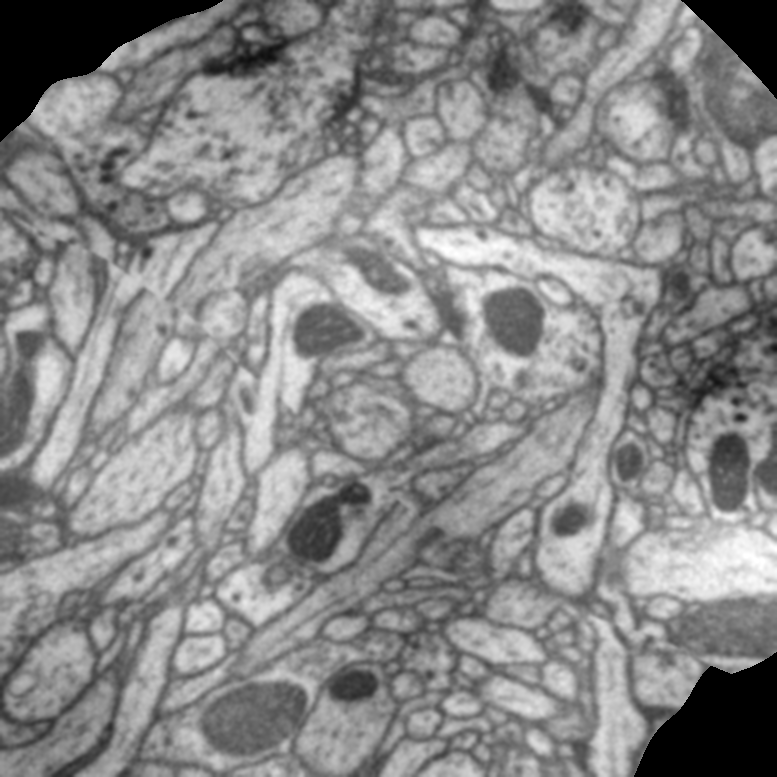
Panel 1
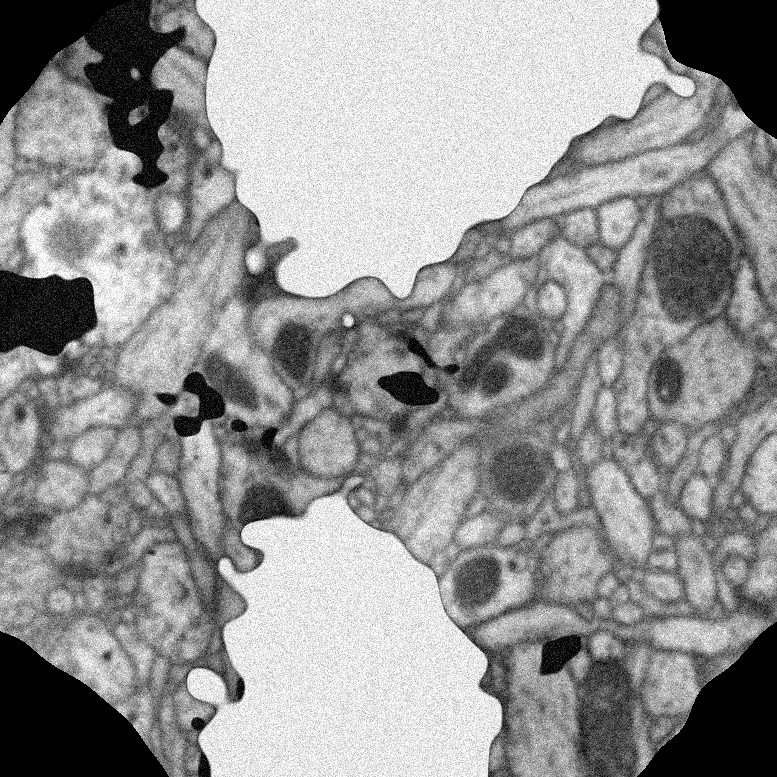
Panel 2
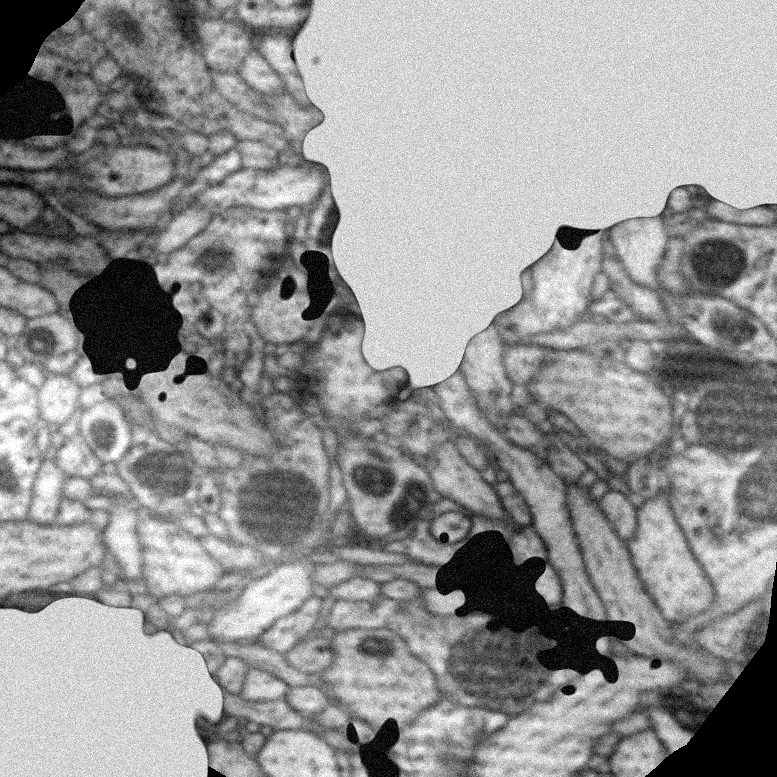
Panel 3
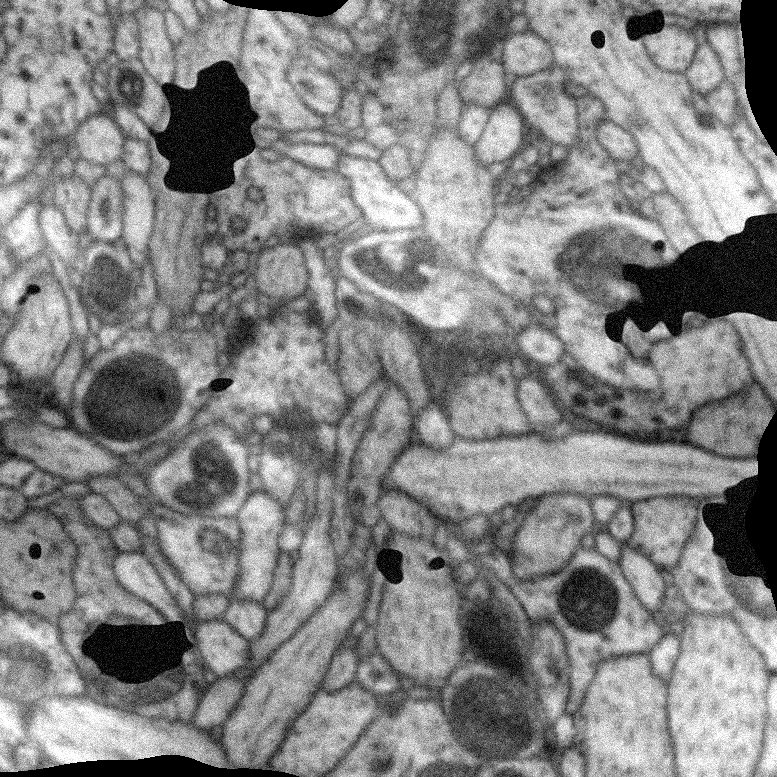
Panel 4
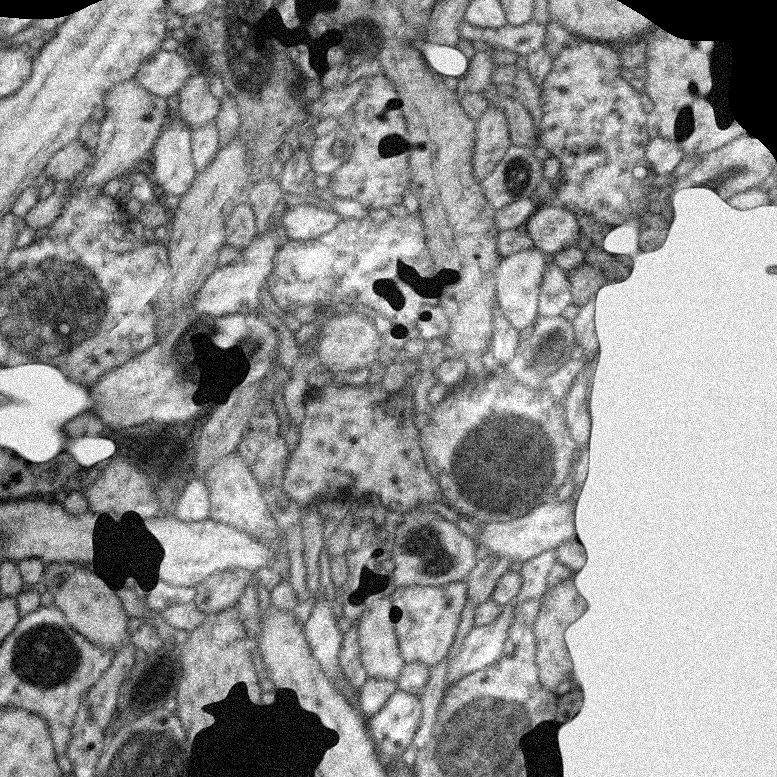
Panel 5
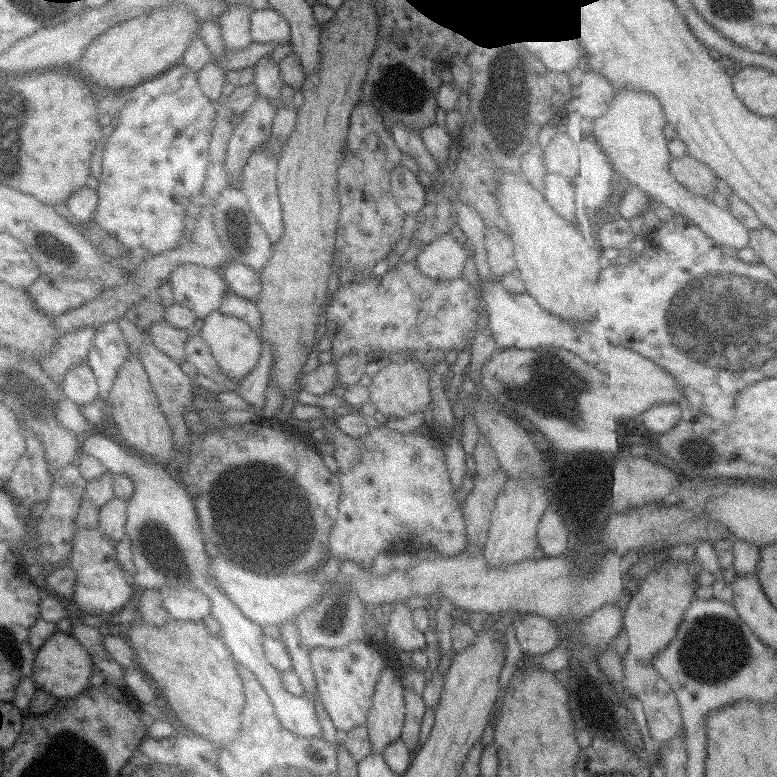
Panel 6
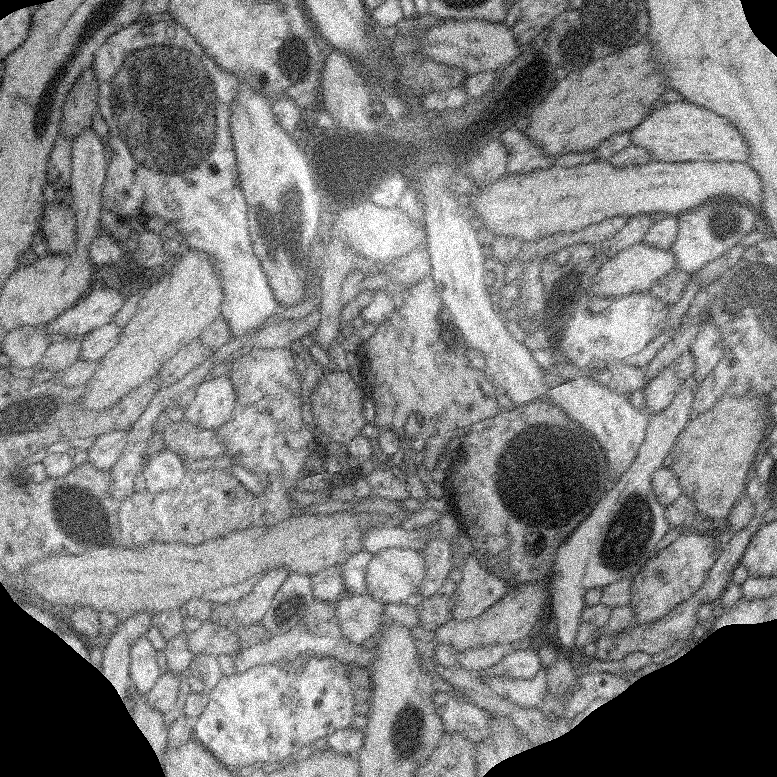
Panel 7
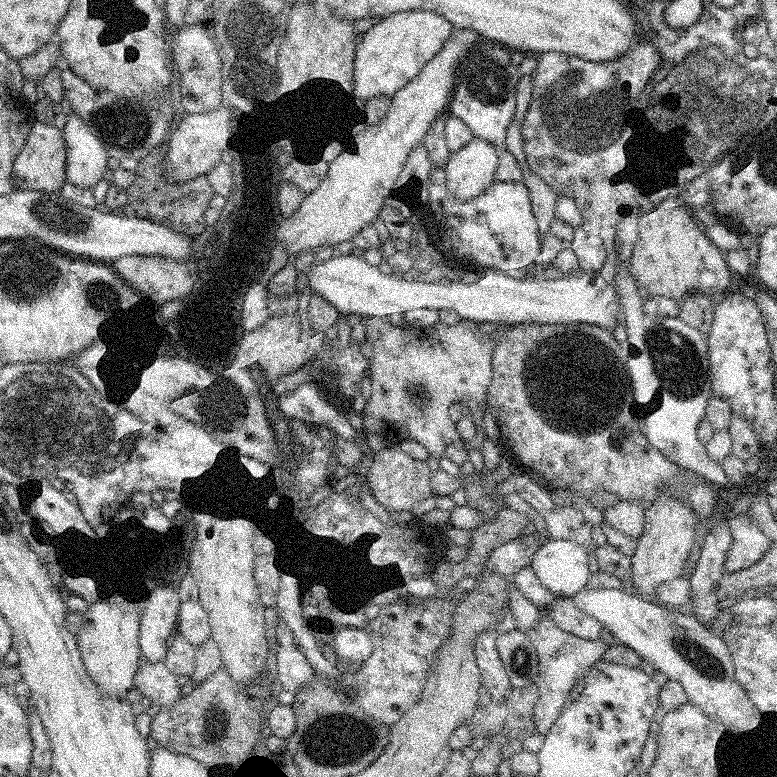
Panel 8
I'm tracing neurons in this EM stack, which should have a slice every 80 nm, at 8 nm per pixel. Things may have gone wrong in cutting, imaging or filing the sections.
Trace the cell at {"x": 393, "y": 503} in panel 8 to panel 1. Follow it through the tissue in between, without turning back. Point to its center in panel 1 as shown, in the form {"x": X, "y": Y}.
{"x": 443, "y": 378}

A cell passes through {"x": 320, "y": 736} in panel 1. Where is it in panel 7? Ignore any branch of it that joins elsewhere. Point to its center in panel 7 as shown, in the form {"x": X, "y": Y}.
{"x": 716, "y": 454}

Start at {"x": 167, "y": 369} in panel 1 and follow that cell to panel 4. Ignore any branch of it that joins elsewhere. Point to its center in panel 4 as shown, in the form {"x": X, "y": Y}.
{"x": 432, "y": 428}

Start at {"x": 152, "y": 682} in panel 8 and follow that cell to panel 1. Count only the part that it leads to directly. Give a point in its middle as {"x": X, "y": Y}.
{"x": 435, "y": 29}

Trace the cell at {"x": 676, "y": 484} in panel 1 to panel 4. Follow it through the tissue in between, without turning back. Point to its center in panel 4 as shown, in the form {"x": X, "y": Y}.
{"x": 4, "y": 206}

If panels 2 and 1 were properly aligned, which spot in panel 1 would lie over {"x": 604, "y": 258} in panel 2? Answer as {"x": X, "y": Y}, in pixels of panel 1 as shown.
{"x": 237, "y": 633}

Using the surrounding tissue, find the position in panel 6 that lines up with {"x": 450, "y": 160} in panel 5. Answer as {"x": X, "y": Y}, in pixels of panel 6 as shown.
{"x": 300, "y": 208}

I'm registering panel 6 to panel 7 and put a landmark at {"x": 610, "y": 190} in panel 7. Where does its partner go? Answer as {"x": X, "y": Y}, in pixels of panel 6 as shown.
{"x": 455, "y": 731}

